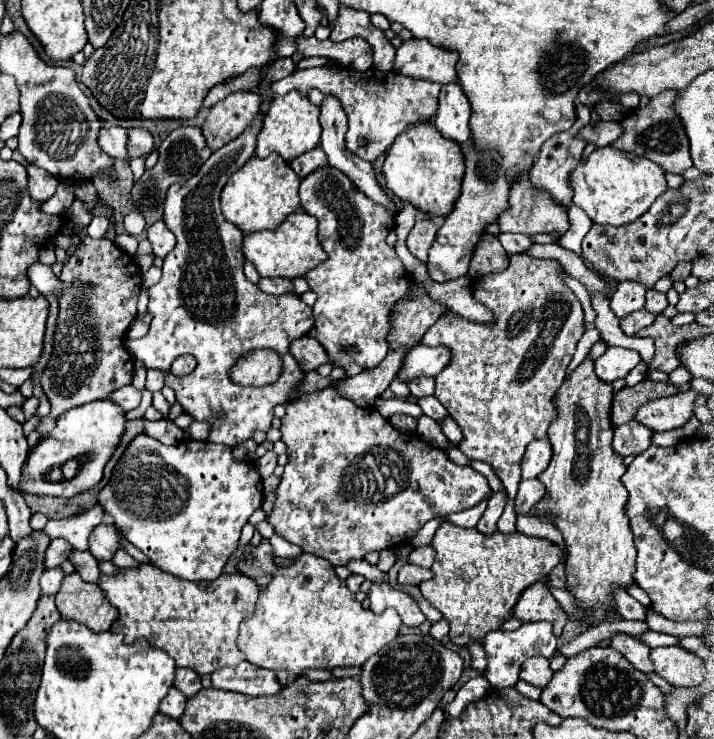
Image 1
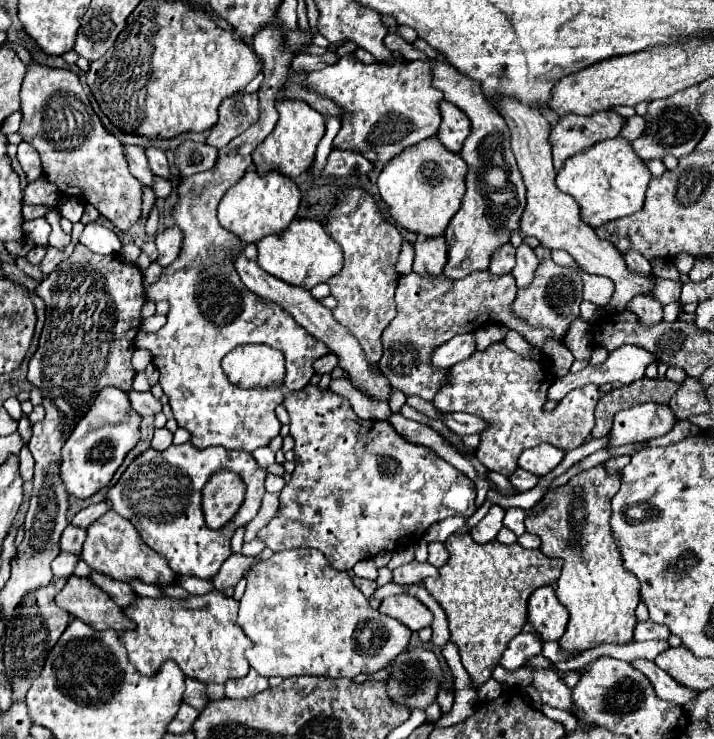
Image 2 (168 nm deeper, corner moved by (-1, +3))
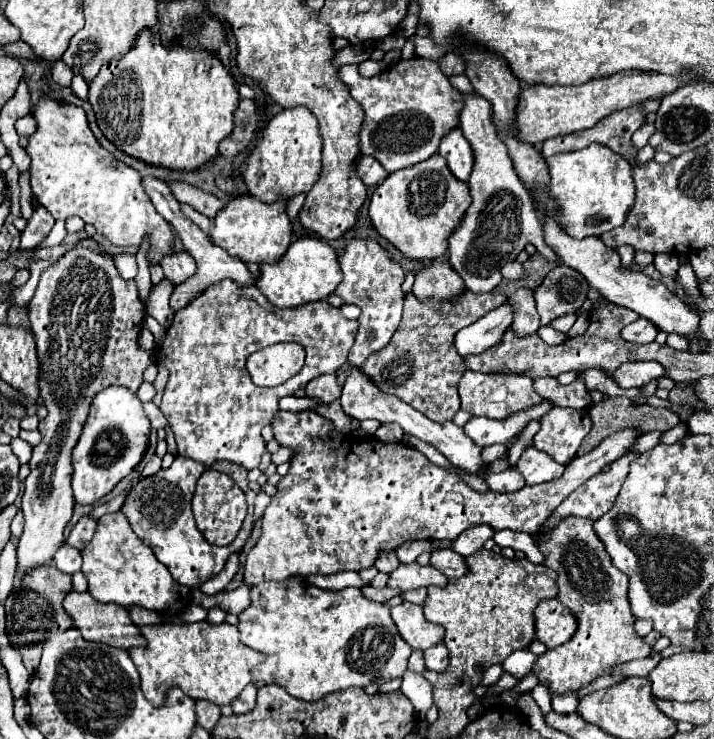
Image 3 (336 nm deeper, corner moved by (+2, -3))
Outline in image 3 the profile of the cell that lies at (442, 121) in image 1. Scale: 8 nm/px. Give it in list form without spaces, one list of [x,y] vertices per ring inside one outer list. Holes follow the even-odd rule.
[[[453,129],[451,133],[447,133],[441,141],[439,147],[439,155],[445,157],[451,173],[459,179],[459,181],[467,181],[473,169],[473,149],[469,145],[469,141],[463,137],[461,129]]]

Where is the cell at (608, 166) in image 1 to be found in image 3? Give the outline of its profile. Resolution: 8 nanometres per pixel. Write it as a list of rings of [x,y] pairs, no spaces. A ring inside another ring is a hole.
[[[589,145],[581,151],[569,151],[553,155],[547,161],[551,181],[537,191],[537,203],[557,217],[557,225],[575,239],[589,235],[599,237],[625,223],[629,209],[635,201],[635,183],[631,177],[631,165],[619,153],[613,153],[605,145]]]

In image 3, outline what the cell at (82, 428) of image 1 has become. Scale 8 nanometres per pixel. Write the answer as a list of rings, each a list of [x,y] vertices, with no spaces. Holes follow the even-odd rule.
[[[107,387],[91,403],[89,419],[81,433],[79,443],[73,449],[72,490],[76,503],[92,504],[108,493],[127,477],[141,461],[151,425],[141,409],[141,401],[127,387]]]

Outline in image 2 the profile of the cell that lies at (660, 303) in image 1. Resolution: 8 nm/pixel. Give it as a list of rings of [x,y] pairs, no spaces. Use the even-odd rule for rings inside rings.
[[[635,296],[628,303],[626,309],[636,313],[640,322],[644,323],[644,325],[652,325],[652,323],[662,321],[662,303],[653,297]]]

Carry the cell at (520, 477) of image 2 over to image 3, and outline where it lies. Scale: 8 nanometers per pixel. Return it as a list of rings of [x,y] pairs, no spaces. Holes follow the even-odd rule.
[[[505,469],[501,473],[489,473],[485,477],[485,481],[487,481],[489,489],[497,491],[497,493],[513,493],[513,491],[519,491],[521,487],[525,487],[525,481],[517,473],[517,469]]]

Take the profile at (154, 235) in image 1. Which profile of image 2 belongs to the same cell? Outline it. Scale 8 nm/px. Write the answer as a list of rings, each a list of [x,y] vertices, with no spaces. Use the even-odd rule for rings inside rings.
[[[170,227],[164,229],[162,233],[158,233],[154,237],[154,243],[158,247],[158,263],[162,267],[170,265],[178,253],[180,253],[180,245],[182,245],[182,231],[178,227]]]

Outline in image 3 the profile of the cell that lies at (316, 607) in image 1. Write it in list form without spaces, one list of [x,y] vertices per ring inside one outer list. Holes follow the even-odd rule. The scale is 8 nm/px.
[[[289,577],[285,581],[265,581],[251,587],[251,605],[239,615],[239,633],[243,645],[267,655],[267,661],[253,669],[253,679],[281,685],[289,695],[301,701],[319,701],[339,689],[365,689],[367,685],[381,685],[401,677],[407,671],[407,659],[413,651],[405,645],[405,641],[401,641],[385,603],[369,601],[361,589],[355,587],[331,593],[297,577]]]

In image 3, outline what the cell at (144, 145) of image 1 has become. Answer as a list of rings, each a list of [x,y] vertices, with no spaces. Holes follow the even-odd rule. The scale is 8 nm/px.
[[[171,183],[169,187],[171,187],[171,191],[173,191],[173,195],[177,197],[179,203],[191,205],[195,211],[199,211],[201,215],[205,215],[209,219],[213,219],[225,207],[223,201],[219,201],[217,197],[213,197],[213,195],[209,195],[209,193],[205,193],[205,191],[197,189],[197,187],[193,187],[193,185]]]

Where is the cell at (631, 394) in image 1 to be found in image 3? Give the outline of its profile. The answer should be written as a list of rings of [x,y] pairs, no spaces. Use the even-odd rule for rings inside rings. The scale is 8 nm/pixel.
[[[605,397],[601,403],[595,403],[589,407],[589,417],[593,421],[593,429],[589,431],[589,437],[585,437],[585,441],[581,443],[581,449],[577,451],[577,455],[585,455],[593,451],[605,437],[609,437],[609,433],[617,433],[617,429],[633,427],[633,429],[641,429],[641,433],[649,433],[649,431],[669,431],[681,423],[681,419],[669,409],[659,409],[651,405],[635,407],[627,397]]]

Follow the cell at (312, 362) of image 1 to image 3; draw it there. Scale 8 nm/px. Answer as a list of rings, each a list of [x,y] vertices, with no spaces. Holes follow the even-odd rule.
[[[319,375],[313,381],[309,381],[309,385],[305,387],[305,393],[307,397],[317,399],[321,403],[331,403],[341,397],[341,391],[329,391],[329,375]]]

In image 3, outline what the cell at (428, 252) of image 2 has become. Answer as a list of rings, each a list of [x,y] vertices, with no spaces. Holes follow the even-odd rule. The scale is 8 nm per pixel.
[[[431,261],[431,265],[415,275],[413,295],[419,301],[435,299],[439,303],[449,303],[455,301],[455,297],[461,297],[461,291],[465,291],[465,283],[449,263]]]

